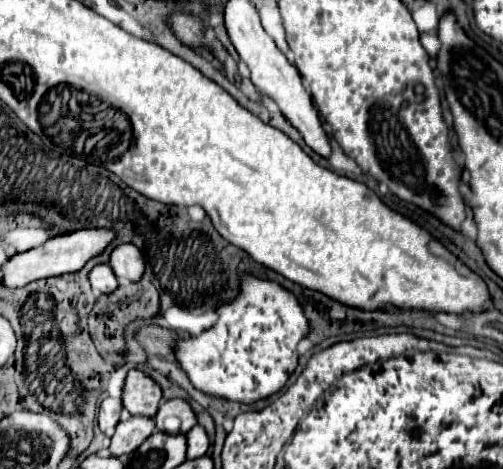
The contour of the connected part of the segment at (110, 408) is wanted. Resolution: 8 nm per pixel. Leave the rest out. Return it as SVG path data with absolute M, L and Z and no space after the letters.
M107 397L101 401L99 405L99 415L97 415L97 421L99 421L99 429L111 437L113 431L115 431L115 425L119 423L119 417L121 417L121 401L119 399L113 399L113 397Z

